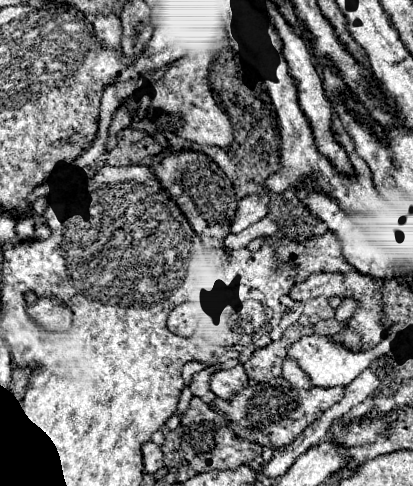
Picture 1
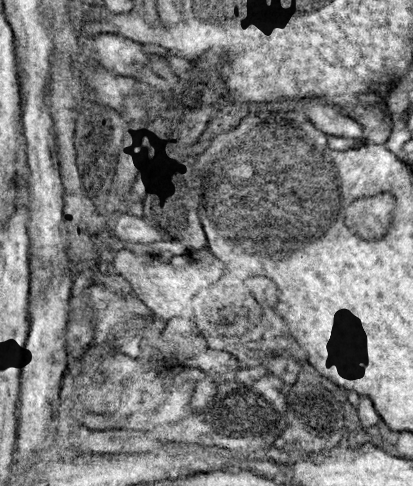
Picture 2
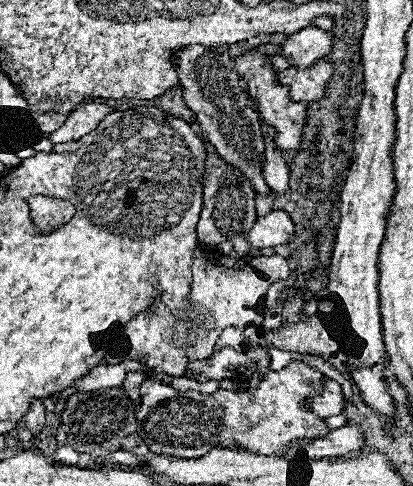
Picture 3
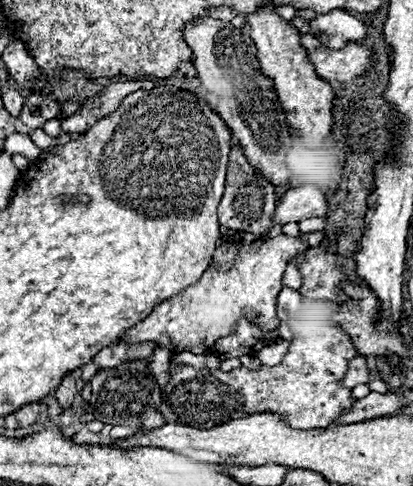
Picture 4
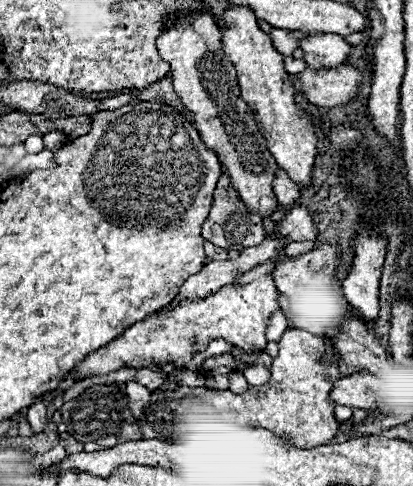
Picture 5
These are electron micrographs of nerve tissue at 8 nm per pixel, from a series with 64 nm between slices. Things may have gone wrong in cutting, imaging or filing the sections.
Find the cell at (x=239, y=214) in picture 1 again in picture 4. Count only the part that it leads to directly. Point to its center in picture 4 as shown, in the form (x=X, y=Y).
(x=303, y=203)

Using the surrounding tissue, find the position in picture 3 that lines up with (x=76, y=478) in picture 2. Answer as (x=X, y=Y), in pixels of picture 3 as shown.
(x=343, y=481)

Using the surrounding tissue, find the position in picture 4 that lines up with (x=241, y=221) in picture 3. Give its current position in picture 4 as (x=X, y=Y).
(x=259, y=204)

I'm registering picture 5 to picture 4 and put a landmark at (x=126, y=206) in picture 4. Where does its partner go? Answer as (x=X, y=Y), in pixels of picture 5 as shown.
(x=102, y=224)

